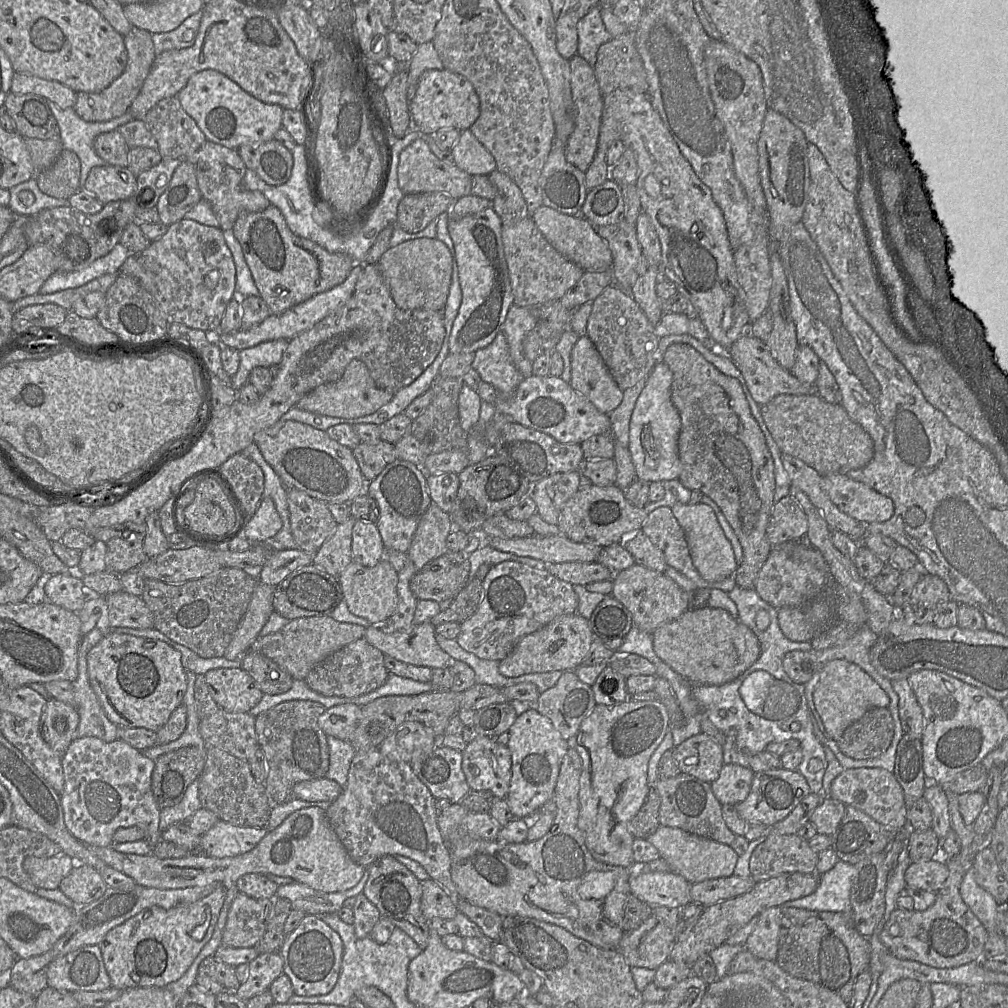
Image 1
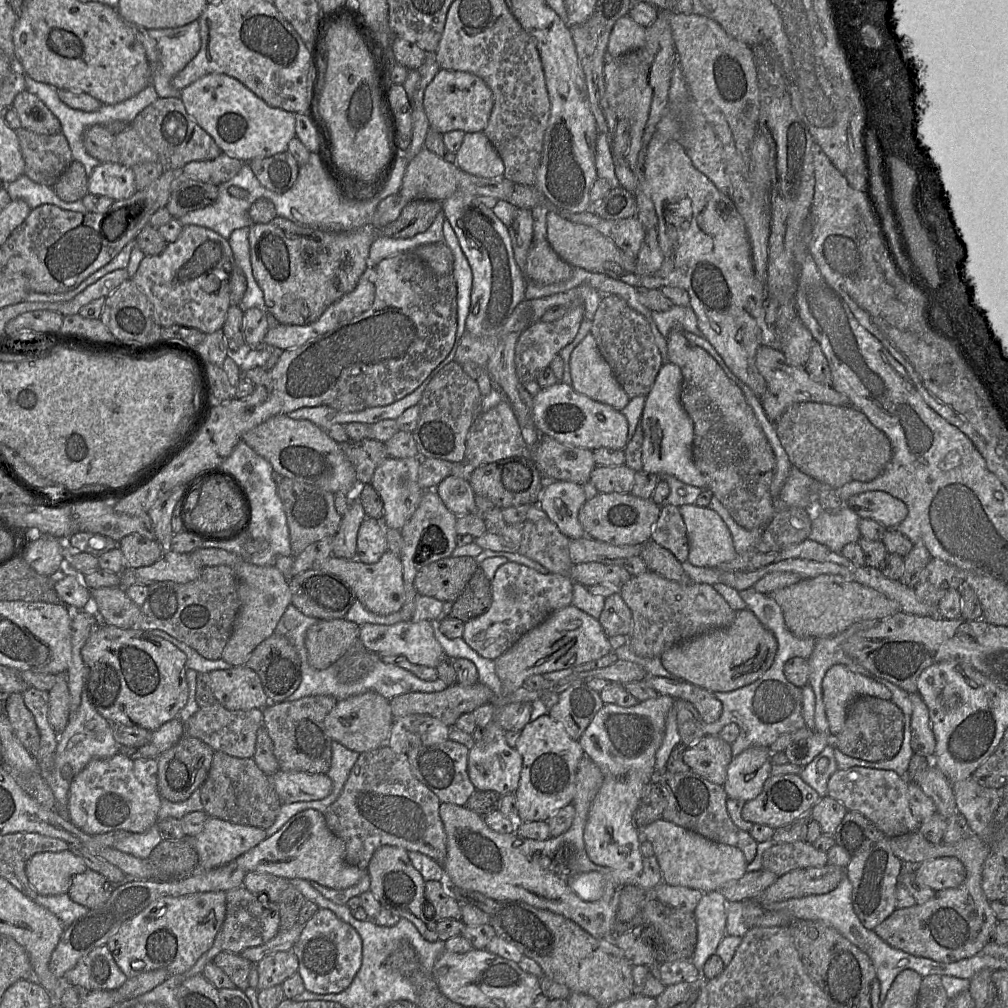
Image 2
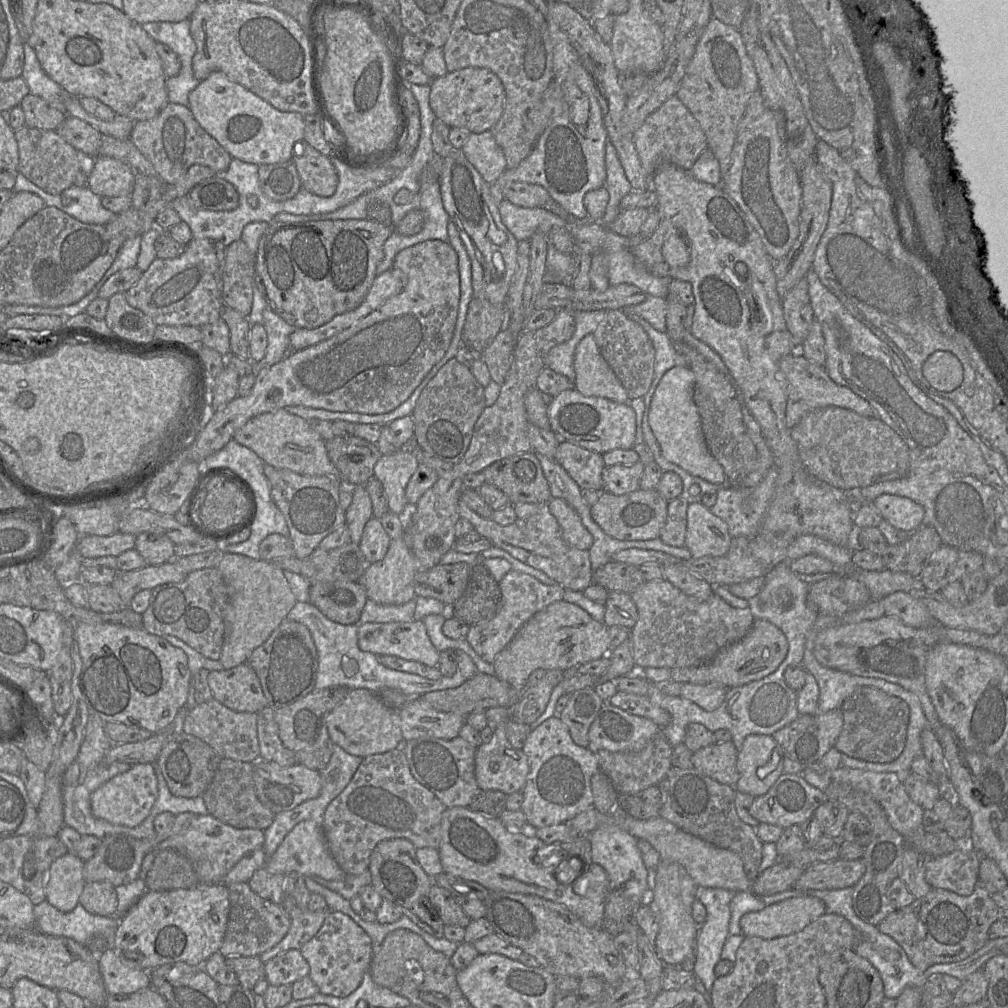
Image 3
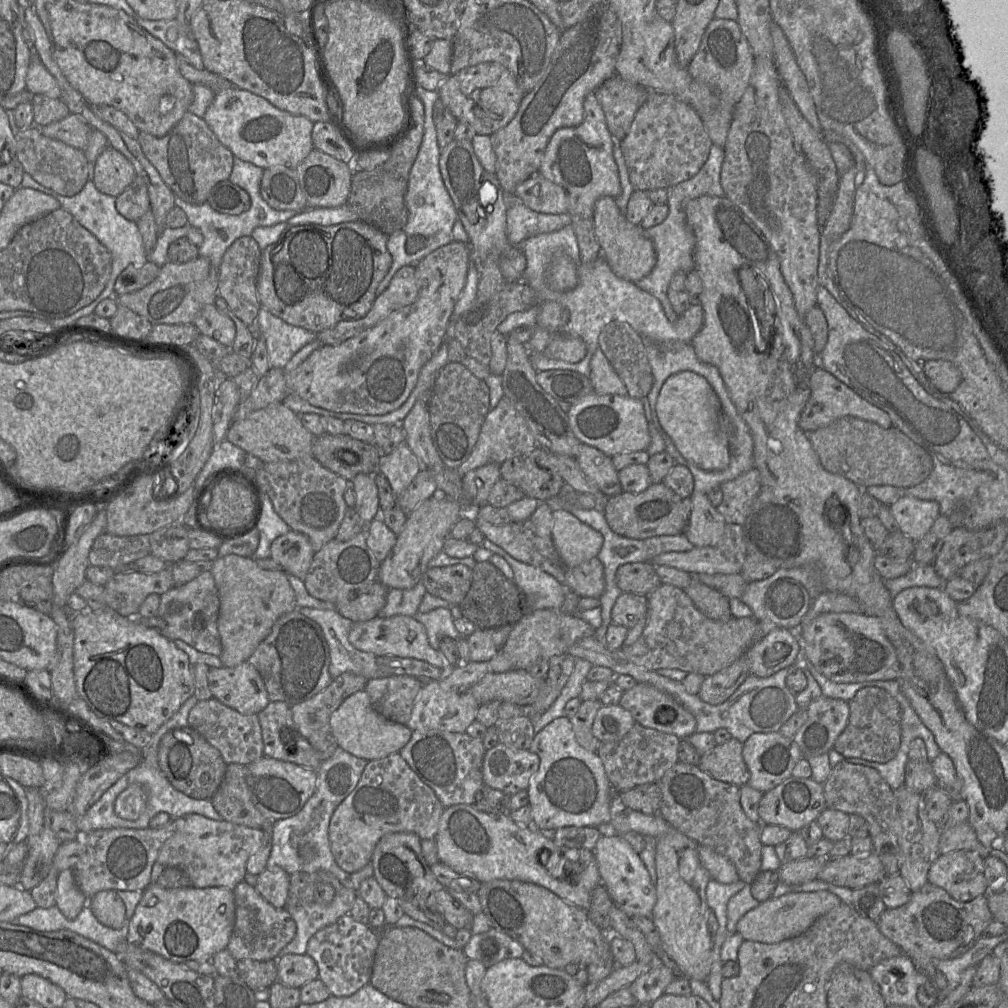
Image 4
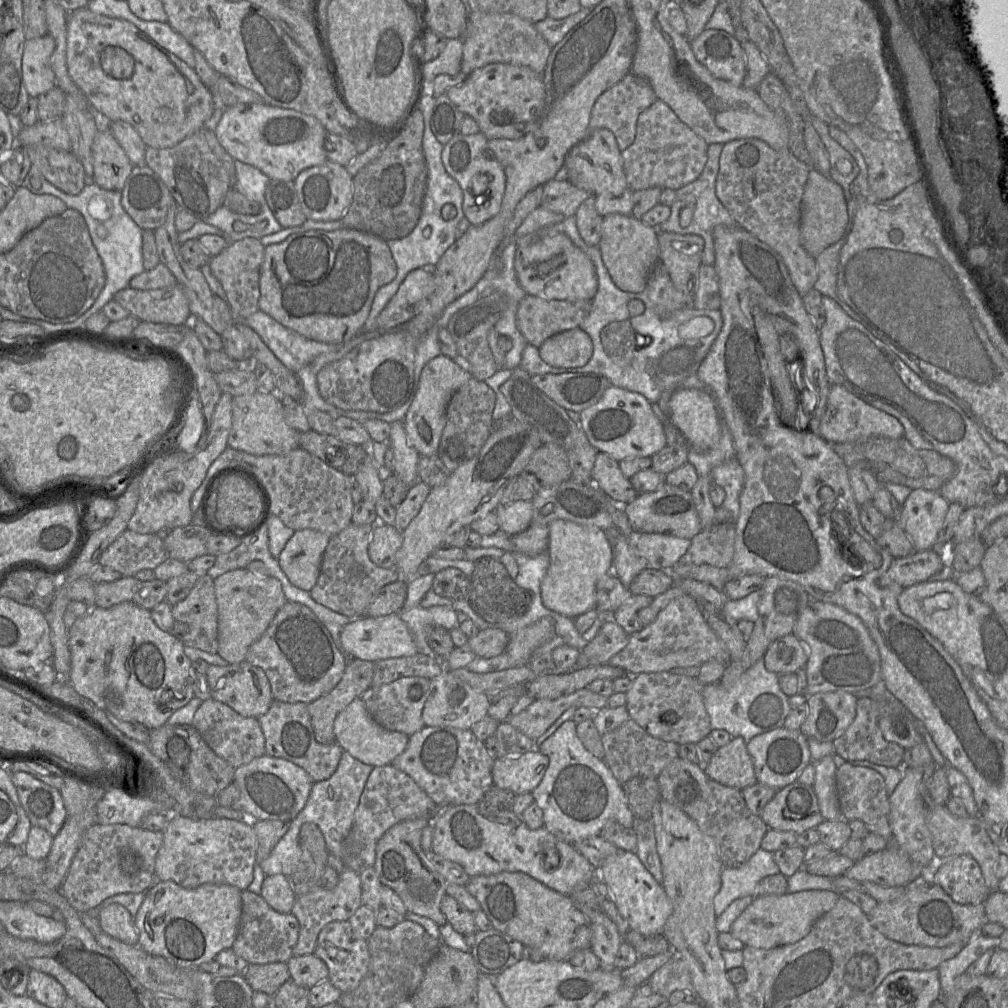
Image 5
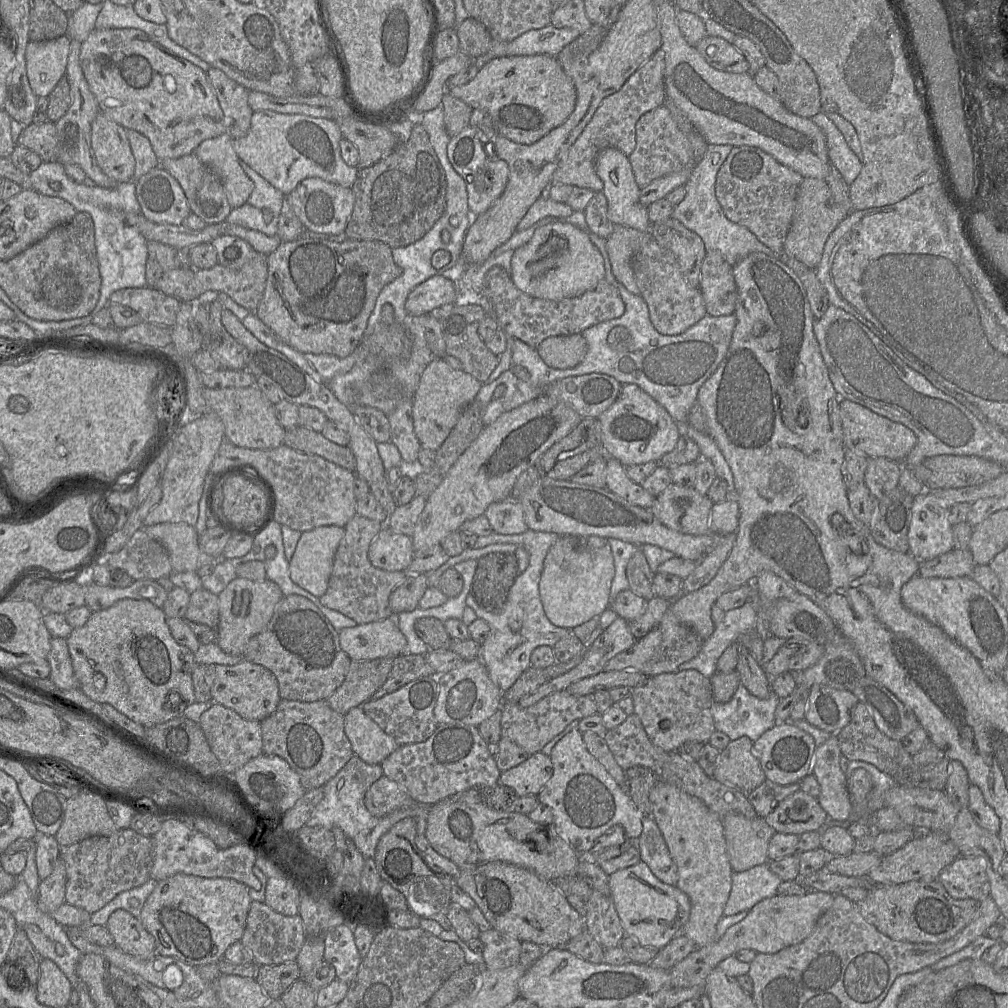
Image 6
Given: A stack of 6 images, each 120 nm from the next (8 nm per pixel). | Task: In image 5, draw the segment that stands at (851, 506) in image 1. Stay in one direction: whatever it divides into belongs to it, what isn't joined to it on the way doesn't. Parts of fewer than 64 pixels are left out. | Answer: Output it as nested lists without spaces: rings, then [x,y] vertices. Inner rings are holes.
[[[915,489],[900,506],[902,524],[915,551],[933,549],[949,504],[938,491]]]

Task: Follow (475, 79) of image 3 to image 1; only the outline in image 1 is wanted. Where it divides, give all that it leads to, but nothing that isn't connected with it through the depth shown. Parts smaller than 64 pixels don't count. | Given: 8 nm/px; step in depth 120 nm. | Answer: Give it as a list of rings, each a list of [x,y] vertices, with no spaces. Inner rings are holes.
[[[448,69],[425,70],[417,84],[415,96],[409,102],[412,130],[433,134],[440,129],[468,130],[480,115],[479,97],[472,83],[460,74]]]

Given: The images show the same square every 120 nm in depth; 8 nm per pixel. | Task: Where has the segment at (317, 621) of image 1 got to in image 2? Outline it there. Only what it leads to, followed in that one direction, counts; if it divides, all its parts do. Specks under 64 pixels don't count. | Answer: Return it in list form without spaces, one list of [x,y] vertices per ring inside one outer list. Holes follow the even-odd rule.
[[[345,619],[319,620],[306,633],[305,646],[310,665],[317,670],[328,668],[355,645],[359,633],[360,626]]]

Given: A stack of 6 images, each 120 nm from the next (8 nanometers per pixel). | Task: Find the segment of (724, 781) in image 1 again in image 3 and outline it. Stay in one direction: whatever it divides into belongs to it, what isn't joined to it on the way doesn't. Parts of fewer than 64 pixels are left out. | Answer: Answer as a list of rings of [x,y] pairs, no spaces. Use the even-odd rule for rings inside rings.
[[[751,734],[737,755],[739,779],[736,791],[754,797],[764,795],[784,773],[784,750],[773,735]]]

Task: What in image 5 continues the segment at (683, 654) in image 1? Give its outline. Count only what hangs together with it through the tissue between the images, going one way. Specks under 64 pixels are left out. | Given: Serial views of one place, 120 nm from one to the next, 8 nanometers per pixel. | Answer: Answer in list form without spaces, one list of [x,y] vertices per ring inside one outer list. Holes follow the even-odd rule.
[[[788,634],[773,641],[764,656],[765,668],[778,675],[796,673],[805,668],[808,649],[794,634]]]

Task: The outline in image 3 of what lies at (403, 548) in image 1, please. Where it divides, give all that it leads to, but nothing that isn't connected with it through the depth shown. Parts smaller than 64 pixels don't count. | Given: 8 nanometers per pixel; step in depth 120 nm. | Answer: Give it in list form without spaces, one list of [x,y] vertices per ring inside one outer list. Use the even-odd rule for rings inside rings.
[[[400,449],[393,454],[382,455],[374,466],[374,477],[383,485],[389,511],[405,516],[409,512],[406,486],[415,473],[419,461],[411,449]]]

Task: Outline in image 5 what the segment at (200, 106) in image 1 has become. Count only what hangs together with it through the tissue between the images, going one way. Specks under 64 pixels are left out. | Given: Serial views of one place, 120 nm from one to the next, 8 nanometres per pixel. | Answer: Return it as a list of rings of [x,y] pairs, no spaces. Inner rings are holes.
[[[267,103],[237,104],[224,109],[215,135],[234,159],[252,165],[270,179],[294,181],[298,174],[328,160],[324,149],[326,129],[313,116]]]

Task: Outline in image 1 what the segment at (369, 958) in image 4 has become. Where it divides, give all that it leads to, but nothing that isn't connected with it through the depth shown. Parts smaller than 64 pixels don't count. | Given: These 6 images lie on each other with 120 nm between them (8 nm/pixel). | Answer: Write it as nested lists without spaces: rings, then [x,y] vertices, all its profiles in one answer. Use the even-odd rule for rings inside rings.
[[[306,915],[286,937],[279,952],[283,958],[284,973],[290,978],[295,995],[325,995],[337,983],[341,971],[343,943],[339,934],[319,916]]]

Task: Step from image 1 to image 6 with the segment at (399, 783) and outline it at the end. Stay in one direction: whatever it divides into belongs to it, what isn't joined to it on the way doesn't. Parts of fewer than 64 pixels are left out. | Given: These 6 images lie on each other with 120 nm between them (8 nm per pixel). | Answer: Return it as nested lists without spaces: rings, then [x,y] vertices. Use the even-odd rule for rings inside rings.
[[[381,776],[366,791],[364,804],[374,817],[383,817],[415,802],[397,782],[387,776]]]

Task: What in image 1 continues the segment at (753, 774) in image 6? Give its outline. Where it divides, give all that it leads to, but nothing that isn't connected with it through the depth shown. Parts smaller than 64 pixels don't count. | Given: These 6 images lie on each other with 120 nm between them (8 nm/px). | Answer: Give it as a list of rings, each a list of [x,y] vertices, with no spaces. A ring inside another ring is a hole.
[[[704,733],[673,747],[673,757],[683,774],[708,783],[718,779],[724,766],[723,745]]]

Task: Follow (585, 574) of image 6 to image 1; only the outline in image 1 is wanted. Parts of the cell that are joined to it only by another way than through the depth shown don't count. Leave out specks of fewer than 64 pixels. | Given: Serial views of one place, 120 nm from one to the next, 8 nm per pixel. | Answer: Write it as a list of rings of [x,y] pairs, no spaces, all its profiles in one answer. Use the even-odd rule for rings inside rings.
[[[579,471],[558,473],[533,484],[530,496],[548,524],[558,524],[564,504],[580,489],[579,477]]]

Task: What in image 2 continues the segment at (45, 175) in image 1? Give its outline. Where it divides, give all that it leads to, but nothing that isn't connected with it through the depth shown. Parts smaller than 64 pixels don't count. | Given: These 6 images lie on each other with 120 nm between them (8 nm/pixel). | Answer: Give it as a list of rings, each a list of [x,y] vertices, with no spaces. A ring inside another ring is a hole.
[[[74,160],[52,186],[55,194],[64,202],[81,200],[88,192],[85,168]]]

